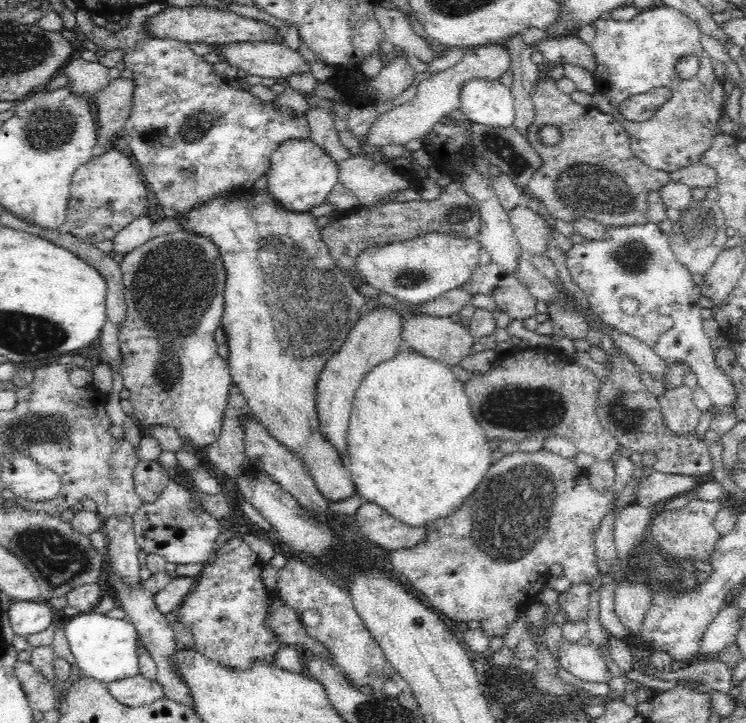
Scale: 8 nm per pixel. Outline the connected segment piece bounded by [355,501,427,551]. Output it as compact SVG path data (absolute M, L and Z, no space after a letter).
M372 502L362 503L355 514L360 532L386 550L415 547L427 535L427 526L408 526Z

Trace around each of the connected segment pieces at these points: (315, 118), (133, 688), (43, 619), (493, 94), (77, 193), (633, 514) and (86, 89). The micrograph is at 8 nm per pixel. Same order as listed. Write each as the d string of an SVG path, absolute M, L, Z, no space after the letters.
M310 107L304 114L310 127L309 138L322 147L332 160L340 162L352 156L340 143L338 130L334 127L333 116L330 111L321 107Z
M140 674L107 684L110 694L124 706L146 706L164 698L162 685Z
M40 600L16 601L9 606L9 621L13 631L18 636L27 638L29 634L36 634L46 630L54 623L56 610Z
M473 78L462 86L461 110L468 121L502 128L515 120L515 105L511 88L499 81Z
M112 146L90 162L78 167L71 176L71 195L62 230L90 244L112 240L133 220L146 216L146 184L132 156Z
M630 504L618 510L613 524L613 541L617 557L628 561L634 548L643 540L646 526L650 524L655 510L638 504Z
M74 59L65 64L61 73L66 75L68 87L75 94L93 100L97 92L104 89L111 82L108 75L108 67L99 62L90 62L82 59Z

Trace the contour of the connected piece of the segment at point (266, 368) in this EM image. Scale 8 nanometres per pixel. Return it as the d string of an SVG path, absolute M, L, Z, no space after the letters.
M252 188L244 189L231 195L220 195L219 197L207 200L205 203L186 211L185 213L174 214L179 219L180 228L192 234L199 234L209 238L220 251L224 268L226 269L226 286L224 290L224 314L222 314L221 327L224 329L226 345L228 346L228 359L233 384L246 397L249 407L253 410L253 416L257 422L276 438L280 444L288 447L296 457L304 463L304 468L312 475L312 480L316 483L316 488L328 502L340 502L344 499L350 500L357 494L351 473L347 464L341 459L338 451L320 433L320 423L318 423L318 410L316 406L316 381L318 373L329 362L332 354L340 350L340 346L348 340L350 330L363 315L362 310L367 302L366 297L362 297L358 290L350 284L350 279L344 277L343 271L335 263L330 254L327 244L323 241L321 228L316 224L316 217L312 213L302 213L284 209L274 197L270 196L268 189L254 191Z

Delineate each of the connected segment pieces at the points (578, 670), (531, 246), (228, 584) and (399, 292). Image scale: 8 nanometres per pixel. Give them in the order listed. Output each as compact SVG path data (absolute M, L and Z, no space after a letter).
M562 638L558 644L557 662L564 670L584 682L608 683L612 679L604 657L592 645L582 645L578 641L570 642Z
M524 203L509 211L509 219L522 253L546 254L550 229L540 215Z
M233 537L226 541L215 554L215 558L204 566L196 584L176 610L176 620L186 625L192 633L195 649L220 666L236 670L248 669L252 661L274 664L281 640L267 629L267 612L271 607L272 592L264 586L261 577L263 562L243 539Z
M430 232L412 240L390 242L386 246L368 246L360 252L354 265L360 271L362 281L382 294L390 295L402 303L426 304L471 280L475 266L480 265L480 248L478 238L460 239Z

